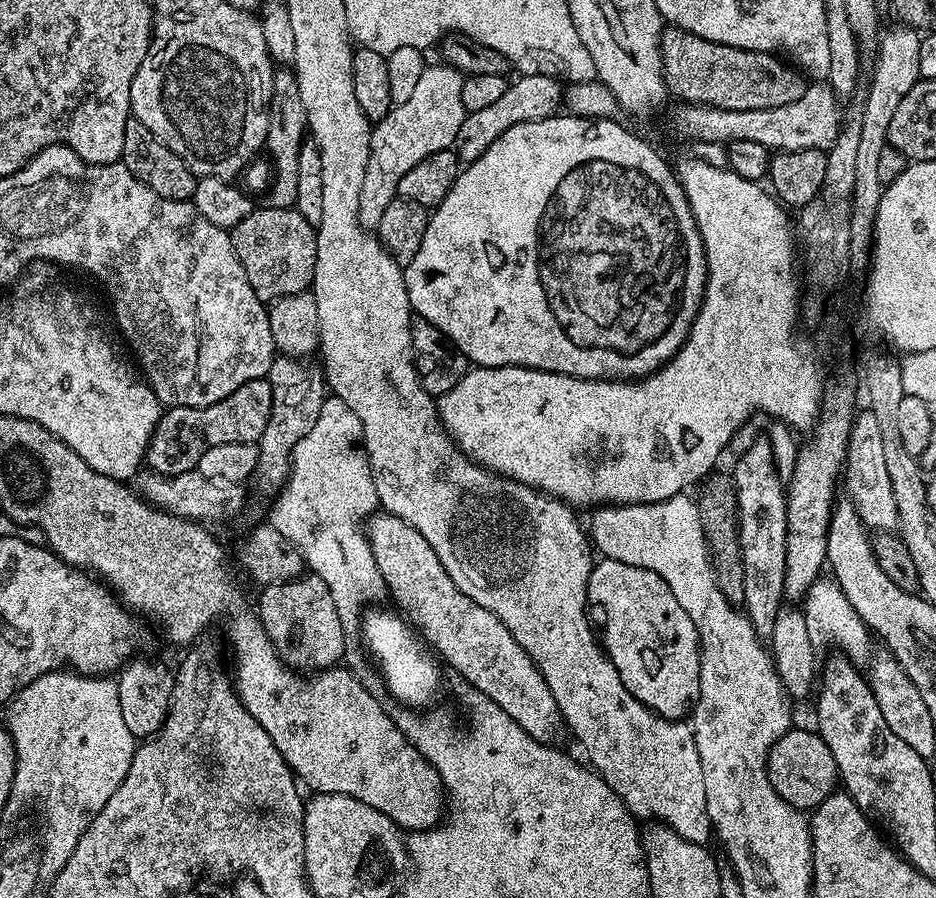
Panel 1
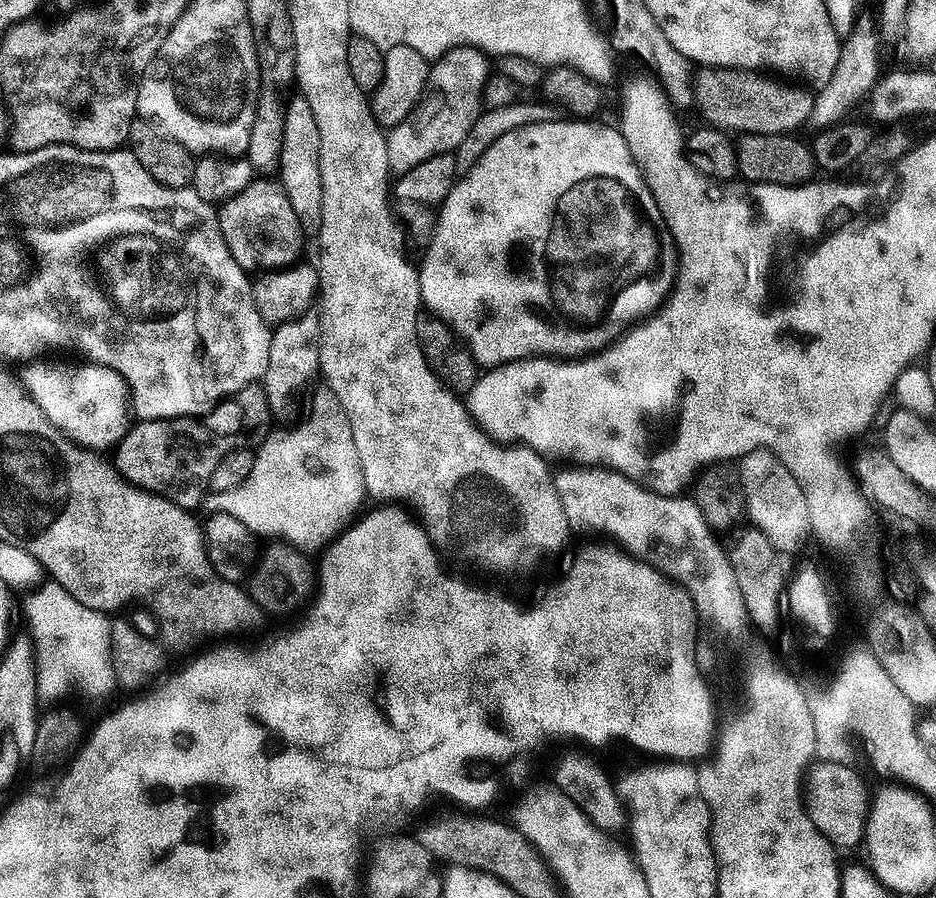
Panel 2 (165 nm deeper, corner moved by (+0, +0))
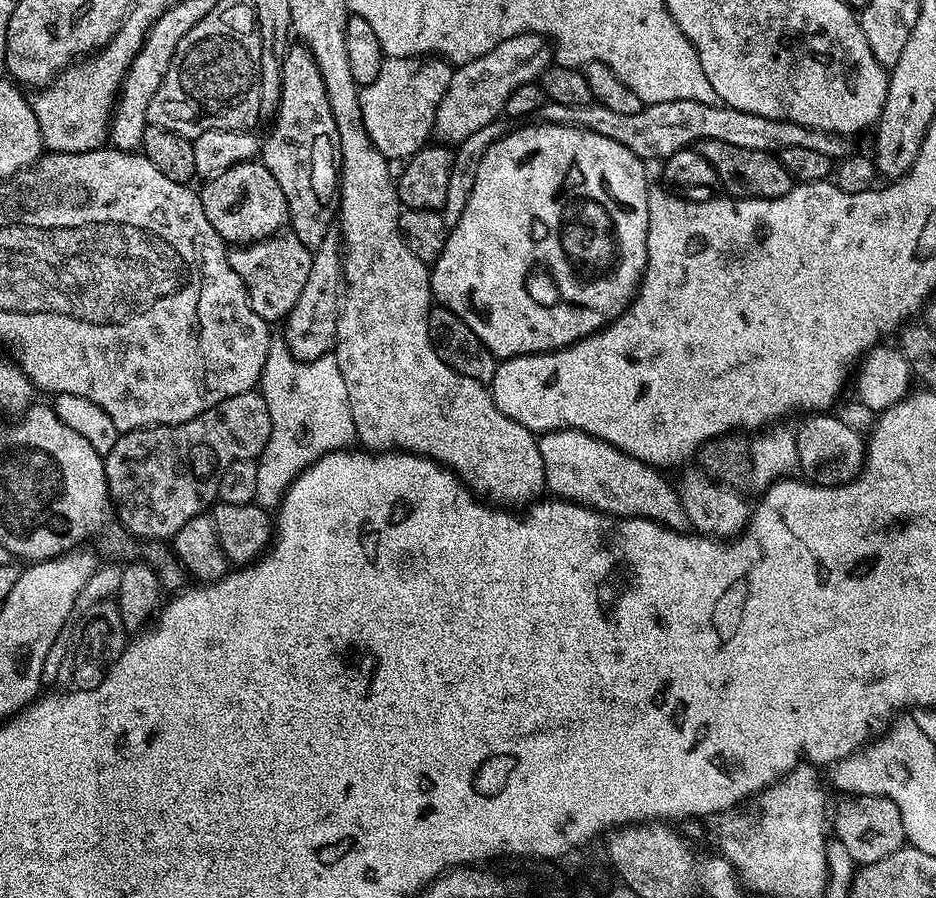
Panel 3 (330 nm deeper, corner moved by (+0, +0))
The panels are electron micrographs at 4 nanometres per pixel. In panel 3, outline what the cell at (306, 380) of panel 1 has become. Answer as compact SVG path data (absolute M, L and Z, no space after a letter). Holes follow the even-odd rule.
M333 230L326 234L326 238L322 238L322 246L313 251L306 287L302 289L294 310L290 310L288 319L282 324L282 339L296 360L317 360L333 351L340 310L344 303L344 290L342 237L339 231Z

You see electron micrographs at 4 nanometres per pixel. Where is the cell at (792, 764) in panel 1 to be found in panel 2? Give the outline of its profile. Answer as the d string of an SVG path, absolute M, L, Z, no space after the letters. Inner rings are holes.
M825 760L816 762L807 769L802 784L802 799L808 817L814 826L837 849L852 848L864 839L864 827L868 821L870 791L856 772L848 769L847 763Z

